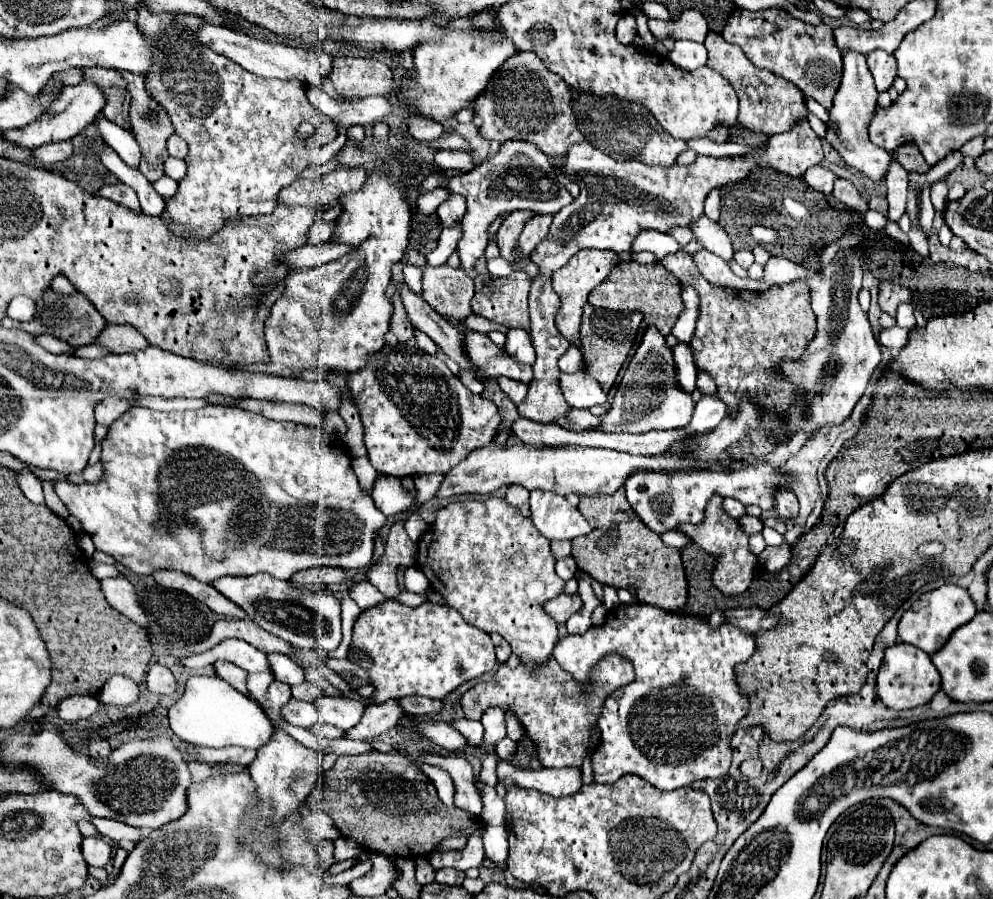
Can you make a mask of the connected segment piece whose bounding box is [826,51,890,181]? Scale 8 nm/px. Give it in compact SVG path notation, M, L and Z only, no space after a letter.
M842 51L842 61L844 61L842 83L840 83L836 95L834 95L834 107L830 109L834 125L828 127L826 141L842 155L846 165L860 169L872 181L880 181L888 173L890 153L876 147L868 139L868 123L872 121L872 117L874 117L876 109L878 109L878 105L876 105L878 91L874 87L872 73L868 71L866 57L862 53L858 53L858 51Z

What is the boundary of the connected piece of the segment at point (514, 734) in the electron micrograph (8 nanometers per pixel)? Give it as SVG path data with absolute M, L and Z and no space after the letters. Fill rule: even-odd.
M506 713L506 727L508 727L508 737L510 739L514 739L514 741L520 741L522 739L522 725L520 725L520 721L516 719L516 715L514 713Z

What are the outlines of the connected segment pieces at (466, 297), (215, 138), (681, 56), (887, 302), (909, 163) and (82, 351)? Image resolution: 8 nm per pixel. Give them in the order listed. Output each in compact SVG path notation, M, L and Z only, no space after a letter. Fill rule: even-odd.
M408 251L404 261L424 271L422 297L436 313L446 317L456 327L472 315L470 301L474 295L474 281L462 269L452 269L448 265L426 265L420 251Z
M138 7L136 13L136 25L140 31L144 31L144 37L148 39L148 45L154 53L154 65L144 77L146 91L166 109L174 125L174 133L180 135L188 145L188 173L178 183L176 195L166 201L160 217L164 217L164 221L180 237L206 239L220 231L228 219L236 219L238 215L244 217L270 213L276 207L276 195L282 187L298 179L298 175L308 165L310 153L316 147L336 139L312 137L302 141L296 137L296 127L302 121L310 121L316 129L322 125L322 121L326 121L326 117L308 101L306 85L296 79L282 81L258 77L242 69L238 63L232 63L228 57L212 51L210 47L196 43L196 29L204 23L202 19L196 19L196 15L164 15L148 11L148 7ZM172 27L180 31L176 37L172 37Z
M680 39L674 43L674 49L668 53L668 59L684 71L694 71L706 65L706 47L696 41Z
M882 281L880 283L880 295L878 295L878 303L882 307L882 311L890 313L892 317L896 315L896 307L900 303L908 303L912 299L912 293L898 283L892 281Z
M904 143L898 147L898 161L906 171L916 171L916 173L926 173L930 165L926 159L920 155L920 149L914 143Z
M84 345L84 347L76 347L72 351L76 357L88 357L88 359L100 359L104 355L108 355L108 351L96 347L96 345Z

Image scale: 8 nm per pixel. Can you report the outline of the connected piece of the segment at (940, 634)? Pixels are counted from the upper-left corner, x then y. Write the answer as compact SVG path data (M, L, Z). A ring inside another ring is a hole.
M942 585L940 589L934 589L930 593L924 593L900 619L898 623L898 637L904 643L910 643L928 655L936 653L938 649L944 647L944 643L950 639L950 635L968 623L976 615L974 601L970 599L968 591L958 587L958 585Z

